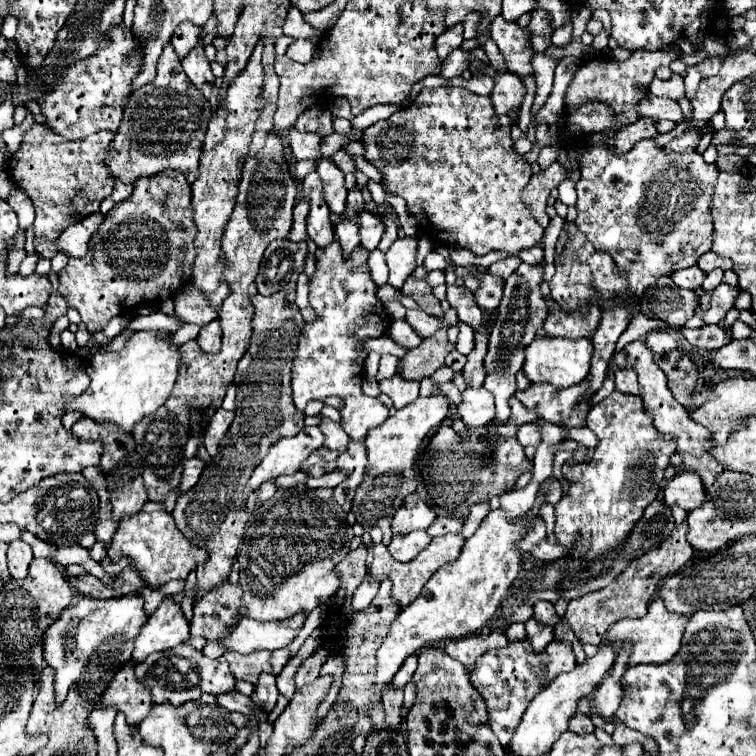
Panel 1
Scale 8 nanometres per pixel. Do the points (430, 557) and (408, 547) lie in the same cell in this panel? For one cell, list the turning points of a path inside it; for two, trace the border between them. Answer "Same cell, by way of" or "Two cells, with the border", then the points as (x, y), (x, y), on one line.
Two cells, with the border (387, 545), (391, 556), (395, 560), (407, 563), (414, 560), (425, 548), (428, 548), (432, 538)

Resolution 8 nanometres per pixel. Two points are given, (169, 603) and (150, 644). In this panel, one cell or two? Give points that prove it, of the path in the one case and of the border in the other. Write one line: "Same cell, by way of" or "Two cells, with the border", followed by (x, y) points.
Same cell, by way of (162, 613)

